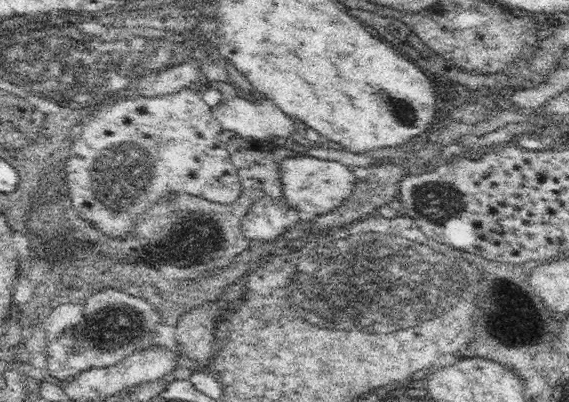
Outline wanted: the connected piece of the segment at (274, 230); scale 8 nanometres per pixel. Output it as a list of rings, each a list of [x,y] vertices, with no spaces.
[[[265,193],[248,207],[247,214],[239,220],[240,232],[247,240],[267,242],[281,236],[289,226],[299,222],[297,207],[277,204],[279,199]]]

